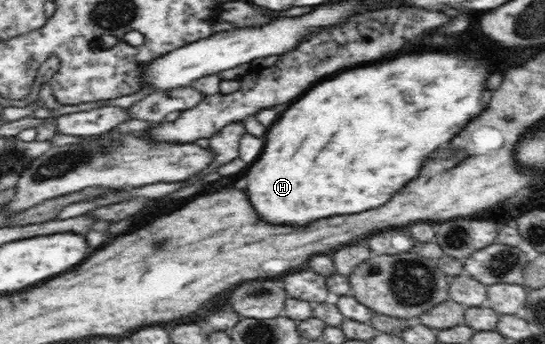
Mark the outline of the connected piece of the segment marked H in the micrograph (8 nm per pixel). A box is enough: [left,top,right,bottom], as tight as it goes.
[247,49,491,225]

